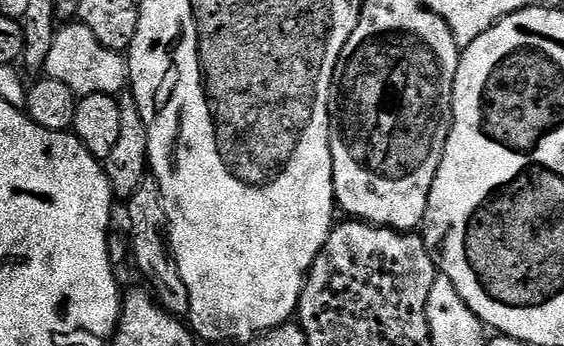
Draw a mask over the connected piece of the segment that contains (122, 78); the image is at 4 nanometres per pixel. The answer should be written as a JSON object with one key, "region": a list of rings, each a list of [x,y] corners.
{"region":[[[64,23],[57,28],[50,56],[46,58],[44,73],[50,79],[58,79],[77,98],[90,95],[110,95],[116,97],[129,88],[128,63],[123,52],[98,43],[94,31],[79,23]]]}

